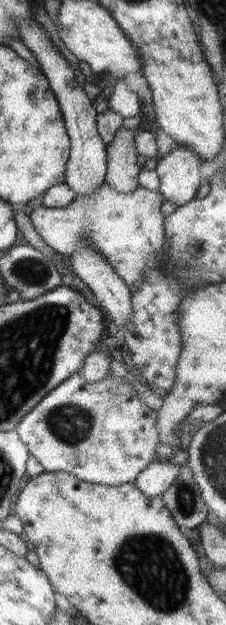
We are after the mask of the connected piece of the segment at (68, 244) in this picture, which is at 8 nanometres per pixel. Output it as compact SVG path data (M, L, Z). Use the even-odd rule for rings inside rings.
M105 182L99 189L89 197L77 197L73 199L71 204L63 206L63 208L47 208L37 207L30 209L28 215L29 222L33 226L33 230L39 234L39 238L43 240L46 246L49 246L55 253L70 258L77 243L81 239L87 239L90 246L94 248L104 257L110 268L117 273L118 277L125 282L130 291L137 287L139 281L145 279L145 271L147 269L158 268L158 258L160 258L160 249L163 241L165 241L165 230L163 228L163 215L161 214L162 197L157 191L149 191L145 188L135 188L130 194L118 194L112 190Z

